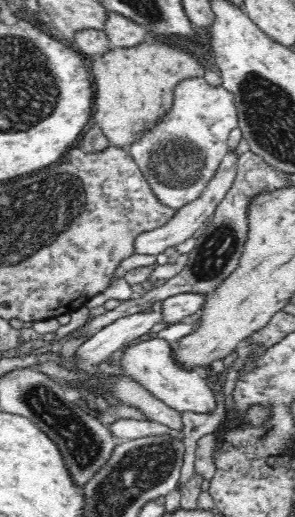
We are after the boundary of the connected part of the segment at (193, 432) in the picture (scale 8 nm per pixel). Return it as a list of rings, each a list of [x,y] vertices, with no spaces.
[[[217,392],[215,395],[216,408],[209,414],[199,412],[181,412],[184,431],[185,456],[180,474],[181,488],[187,484],[191,474],[195,472],[195,449],[197,441],[206,434],[213,433],[219,424],[226,420],[224,408],[224,393]]]

